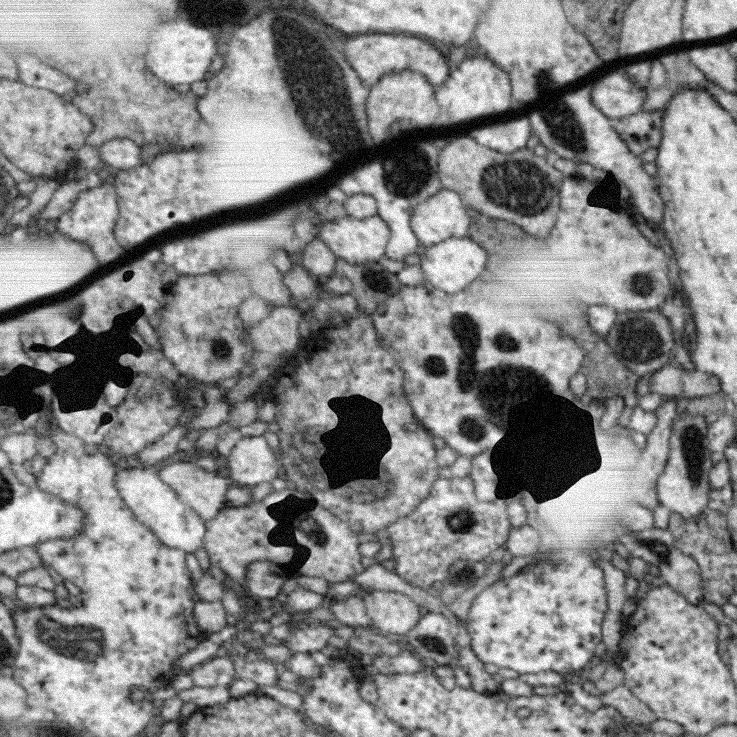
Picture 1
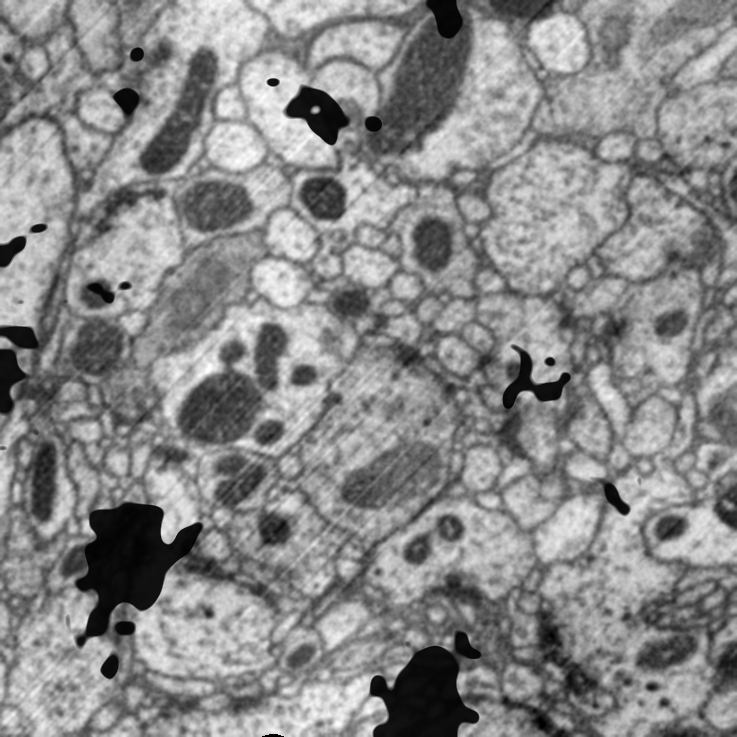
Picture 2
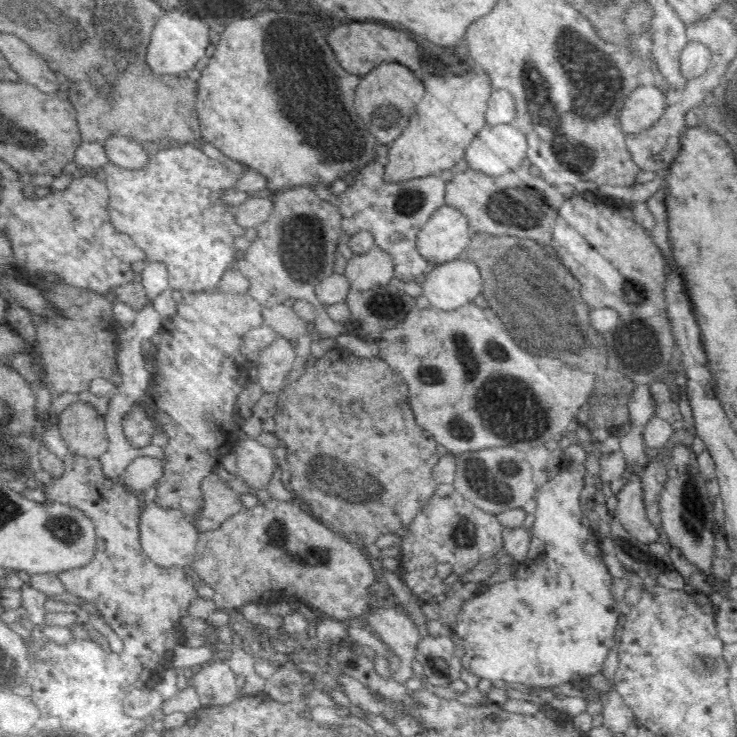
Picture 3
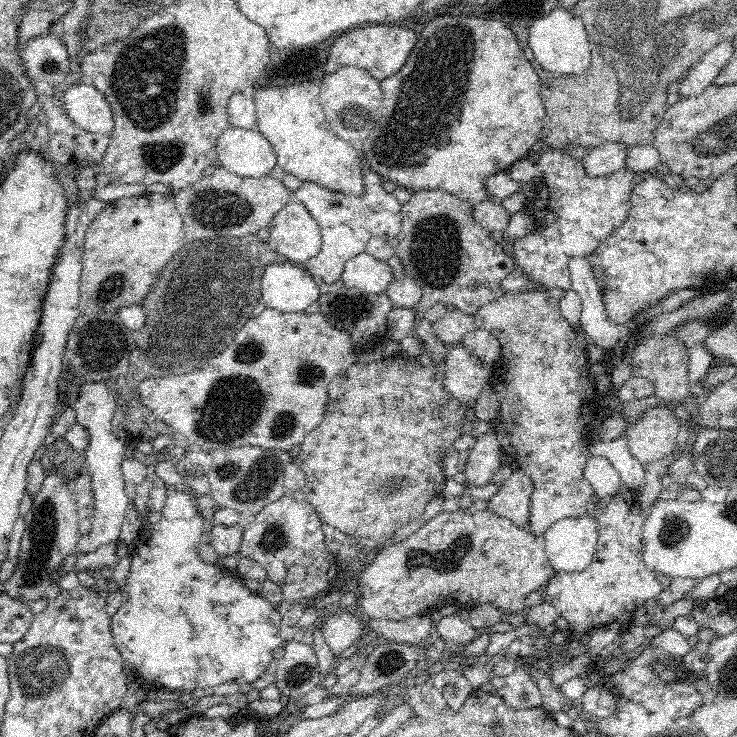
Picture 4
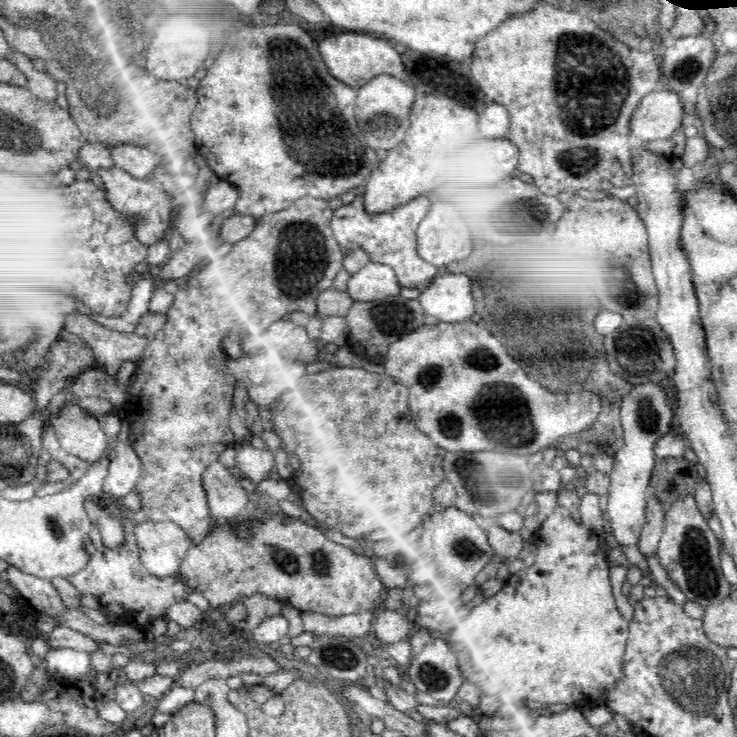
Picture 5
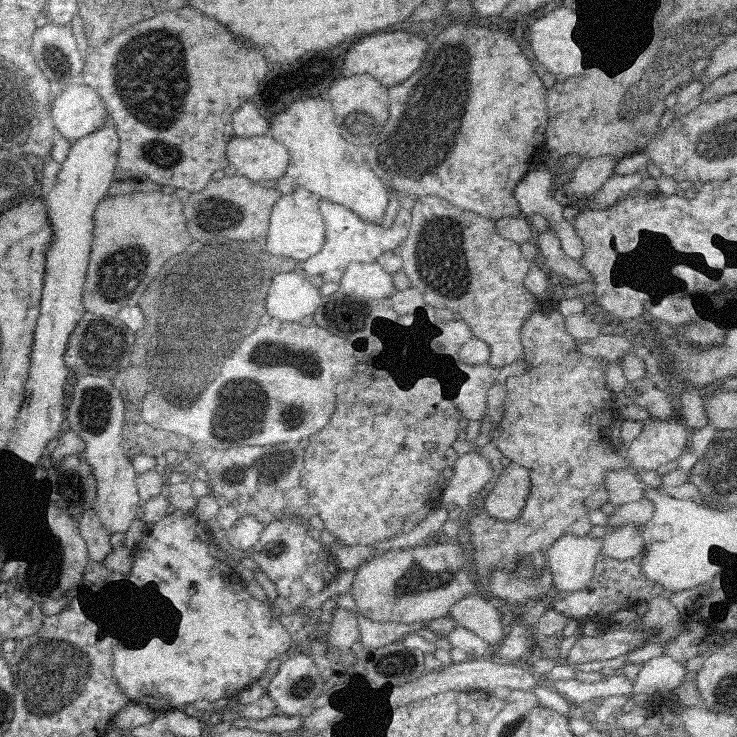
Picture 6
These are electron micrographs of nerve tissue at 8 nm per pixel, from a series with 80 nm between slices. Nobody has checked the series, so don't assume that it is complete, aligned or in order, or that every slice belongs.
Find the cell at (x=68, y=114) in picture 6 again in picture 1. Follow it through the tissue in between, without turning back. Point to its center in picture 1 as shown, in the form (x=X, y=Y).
(x=613, y=96)

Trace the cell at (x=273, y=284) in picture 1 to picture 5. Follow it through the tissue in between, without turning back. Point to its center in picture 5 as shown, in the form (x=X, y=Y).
(x=292, y=342)

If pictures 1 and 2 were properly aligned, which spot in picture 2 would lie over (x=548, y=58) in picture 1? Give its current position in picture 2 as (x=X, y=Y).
(x=195, y=40)

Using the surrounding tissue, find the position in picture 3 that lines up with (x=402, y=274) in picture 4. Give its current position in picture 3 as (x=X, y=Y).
(x=334, y=274)

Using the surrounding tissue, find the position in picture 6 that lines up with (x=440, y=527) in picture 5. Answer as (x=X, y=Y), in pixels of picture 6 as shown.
(x=299, y=522)

